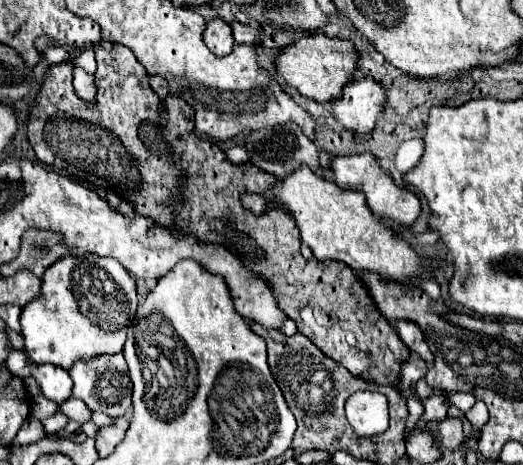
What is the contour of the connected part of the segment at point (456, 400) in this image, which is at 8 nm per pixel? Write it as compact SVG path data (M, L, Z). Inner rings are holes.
M440 390L440 394L444 394L446 398L448 398L448 402L452 404L452 406L456 406L458 410L462 410L464 414L474 406L474 402L476 402L476 398L472 396L472 394L468 394L468 392L442 392Z

